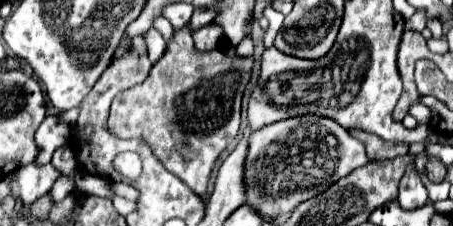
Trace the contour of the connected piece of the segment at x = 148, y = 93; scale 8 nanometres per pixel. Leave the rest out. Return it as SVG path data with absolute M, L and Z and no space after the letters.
M190 21L183 30L175 32L175 38L167 46L163 58L151 68L145 82L123 90L115 96L111 104L111 112L107 118L107 130L119 138L129 140L145 140L153 154L163 162L163 166L181 178L197 196L207 196L207 182L211 168L219 154L235 140L241 124L241 100L243 92L251 80L253 70L253 56L241 58L241 56L227 56L223 50L211 50L211 52L199 52L191 40L189 34Z

